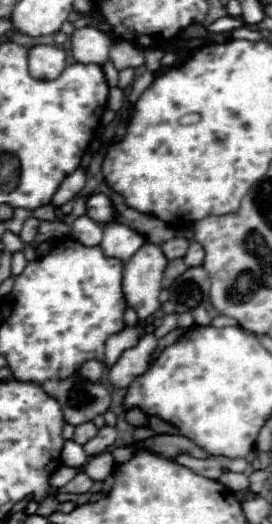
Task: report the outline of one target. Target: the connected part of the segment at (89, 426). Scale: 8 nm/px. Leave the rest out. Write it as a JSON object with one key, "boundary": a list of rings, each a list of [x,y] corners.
{"boundary":[[[89,421],[89,423],[81,423],[81,425],[77,425],[75,427],[75,435],[73,435],[73,441],[75,443],[79,443],[79,445],[85,445],[89,439],[93,439],[95,435],[97,435],[97,427],[95,427],[95,423],[93,421]]]}

